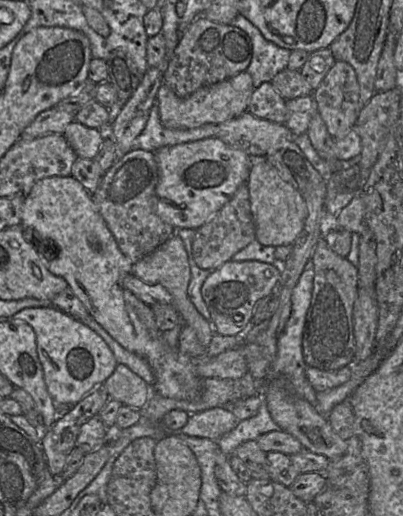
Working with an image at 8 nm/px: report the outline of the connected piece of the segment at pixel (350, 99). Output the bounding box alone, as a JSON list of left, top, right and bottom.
[313,60,362,139]

